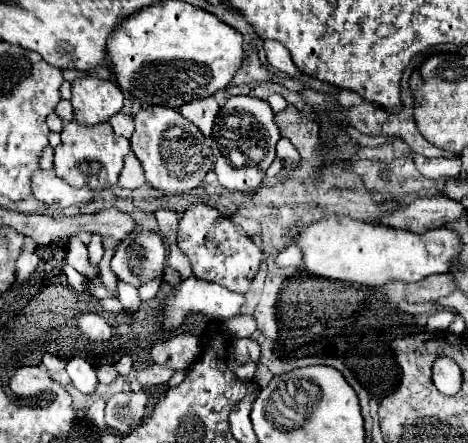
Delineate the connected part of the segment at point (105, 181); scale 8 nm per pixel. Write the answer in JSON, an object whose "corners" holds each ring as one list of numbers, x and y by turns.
{"corners":[[74,120,62,128,62,142,54,148,56,174,74,188,88,186,92,190,112,188,118,184,118,176,124,166,124,156,130,152,130,142,124,136,116,136,108,122,96,126,82,126]]}

